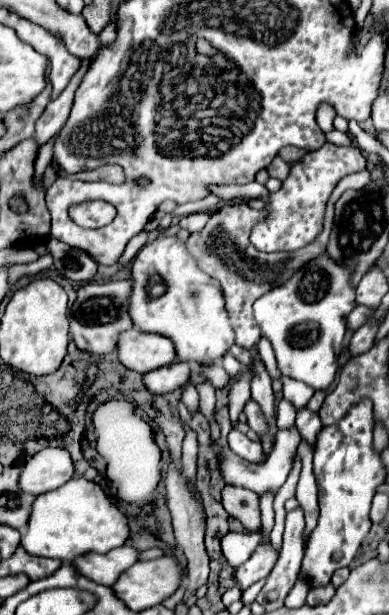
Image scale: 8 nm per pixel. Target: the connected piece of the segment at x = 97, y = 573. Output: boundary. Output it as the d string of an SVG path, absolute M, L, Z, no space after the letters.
M120 546L106 554L90 554L76 558L76 568L84 572L90 580L112 586L124 570L128 570L134 562L138 562L138 550L132 546Z

